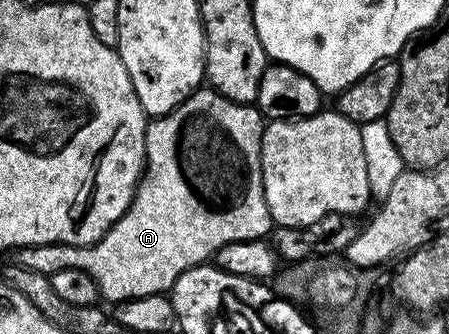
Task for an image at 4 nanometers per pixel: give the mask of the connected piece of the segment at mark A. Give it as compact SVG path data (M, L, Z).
M200 89L193 92L184 103L174 107L168 115L160 115L148 122L147 136L145 137L147 158L139 185L135 189L135 195L132 197L126 213L95 244L89 247L68 247L66 243L46 243L40 247L20 247L17 251L17 256L19 255L18 266L33 269L42 275L52 275L61 269L81 269L95 282L100 296L104 300L108 299L108 304L114 305L137 297L149 297L150 295L162 295L170 292L171 286L175 284L177 277L181 277L181 273L191 270L192 267L206 264L225 245L270 236L273 224L269 205L265 201L265 185L261 173L261 137L264 126L265 120L258 106L229 101L229 97L210 89Z

